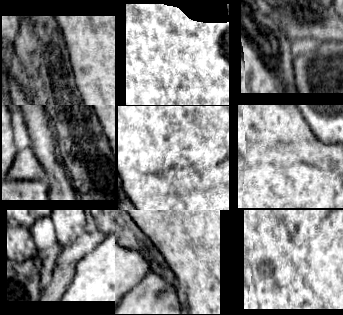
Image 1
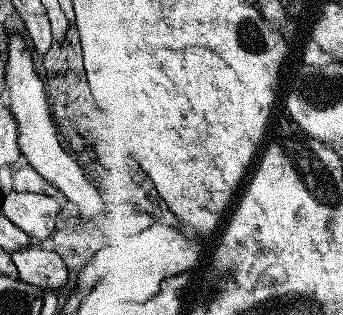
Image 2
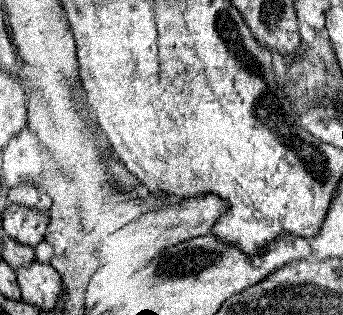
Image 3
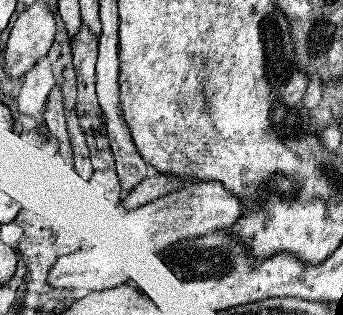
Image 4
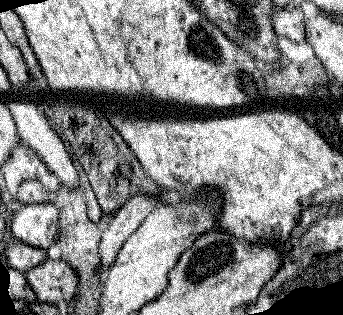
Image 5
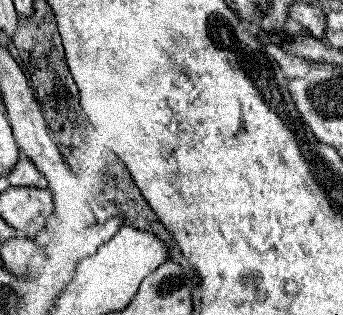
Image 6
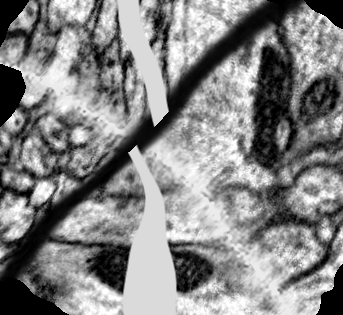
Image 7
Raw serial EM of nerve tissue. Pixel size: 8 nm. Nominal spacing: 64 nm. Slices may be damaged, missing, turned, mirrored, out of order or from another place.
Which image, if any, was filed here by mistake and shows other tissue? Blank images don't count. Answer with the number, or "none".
none

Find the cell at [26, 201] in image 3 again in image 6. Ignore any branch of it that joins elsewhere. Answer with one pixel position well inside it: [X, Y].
[24, 174]

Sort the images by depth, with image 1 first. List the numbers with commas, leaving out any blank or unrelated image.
1, 6, 2, 5, 3, 4, 7

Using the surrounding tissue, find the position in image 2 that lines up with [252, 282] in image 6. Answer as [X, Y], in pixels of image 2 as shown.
[235, 272]

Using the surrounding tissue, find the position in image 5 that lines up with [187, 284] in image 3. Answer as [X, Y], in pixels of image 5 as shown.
[224, 278]

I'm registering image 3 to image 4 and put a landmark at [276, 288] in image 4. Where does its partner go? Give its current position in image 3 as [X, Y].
[284, 261]

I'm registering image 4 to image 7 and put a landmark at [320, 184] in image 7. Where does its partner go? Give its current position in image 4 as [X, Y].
[342, 127]

